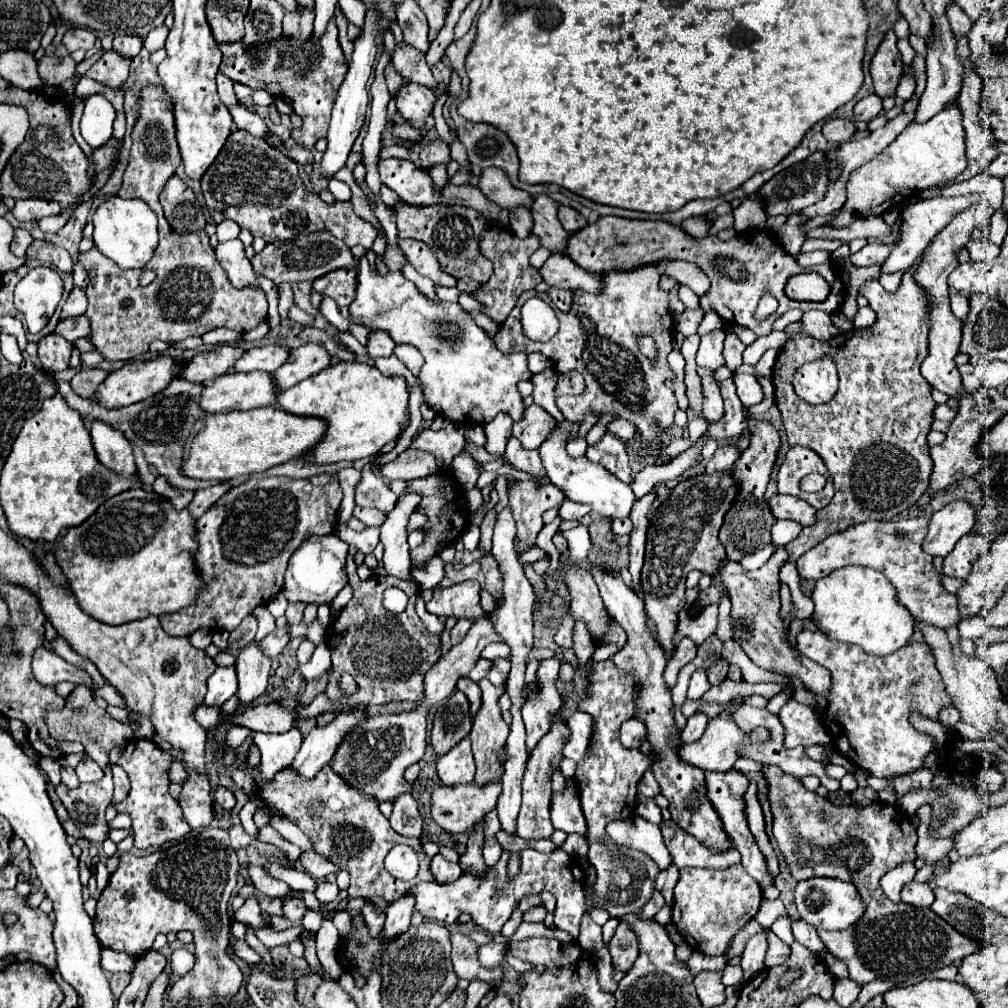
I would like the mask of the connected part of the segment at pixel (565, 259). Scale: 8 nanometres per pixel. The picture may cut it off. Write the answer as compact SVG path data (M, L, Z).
M552 254L540 268L540 274L548 286L564 290L580 288L584 292L600 292L600 278L574 264L568 254Z

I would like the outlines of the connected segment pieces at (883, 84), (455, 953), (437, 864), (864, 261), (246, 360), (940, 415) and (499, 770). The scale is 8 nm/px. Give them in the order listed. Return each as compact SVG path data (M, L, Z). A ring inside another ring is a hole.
M888 32L884 44L880 44L880 48L878 48L878 52L876 52L876 56L872 58L872 64L870 64L870 74L872 74L872 80L874 80L876 94L882 96L882 98L896 96L898 82L904 74L902 54L900 54L896 42L898 42L896 34Z
M452 934L452 964L458 978L490 980L492 984L496 984L502 978L502 968L500 966L496 970L482 968L480 962L476 960L476 948L478 944L468 940L464 934Z
M436 854L430 863L432 876L436 882L452 882L462 875L462 870L458 863L446 861L440 854Z
M900 240L892 244L866 244L860 252L852 254L850 260L854 266L872 266L872 264L884 264L884 260L890 256L890 252L896 248Z
M266 344L248 350L234 366L236 372L254 372L254 370L266 370L276 372L290 356L290 348L284 344Z
M946 404L936 406L933 412L934 419L951 422L956 416L957 410Z
M488 678L480 680L480 690L482 690L482 706L480 712L474 718L472 730L470 730L470 740L472 740L472 750L474 750L474 760L476 760L476 778L474 782L484 786L490 782L500 782L502 774L504 774L504 764L500 762L498 752L504 748L506 738L508 738L508 724L502 720L500 716L500 708L498 708L498 698L504 694L504 688L492 686Z

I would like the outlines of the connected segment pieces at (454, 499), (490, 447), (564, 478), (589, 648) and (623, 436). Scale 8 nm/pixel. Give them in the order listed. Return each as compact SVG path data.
M446 470L440 472L440 474L432 474L432 476L420 478L420 480L412 480L408 484L410 484L408 492L420 492L424 496L422 502L418 504L418 510L428 516L428 524L424 526L426 540L416 550L410 550L412 562L414 564L424 564L432 556L440 554L446 548L446 544L452 544L456 540L456 536L466 530L468 508L466 508L466 502L464 502L464 490L458 486L456 478Z
M498 414L494 420L484 424L486 430L486 450L490 454L502 456L504 454L504 444L508 442L508 434L512 434L512 418L508 414Z
M556 428L556 430L552 430L552 434L548 434L548 438L544 440L544 444L538 450L552 484L556 484L558 488L564 488L564 492L568 492L570 500L588 504L594 514L606 516L612 522L620 520L620 518L628 518L632 512L632 506L636 504L636 496L634 496L632 488L628 484L624 484L622 480L616 480L616 476L612 476L606 468L600 468L600 464L592 464L586 458L570 458L564 450L566 438L568 438L568 432L562 432L560 428Z
M576 622L574 624L574 652L578 656L578 662L586 664L588 658L594 654L594 650L596 650L596 642L588 636L588 630L580 622Z
M612 420L608 424L608 432L612 432L614 436L618 436L620 440L632 440L636 434L636 426L628 424L628 420Z

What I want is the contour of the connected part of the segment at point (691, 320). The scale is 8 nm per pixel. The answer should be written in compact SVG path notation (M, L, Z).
M702 306L698 308L686 308L682 314L678 314L678 318L674 318L674 328L684 334L684 336L690 336L690 334L696 334L700 322L702 322L702 316L704 316L704 310Z

